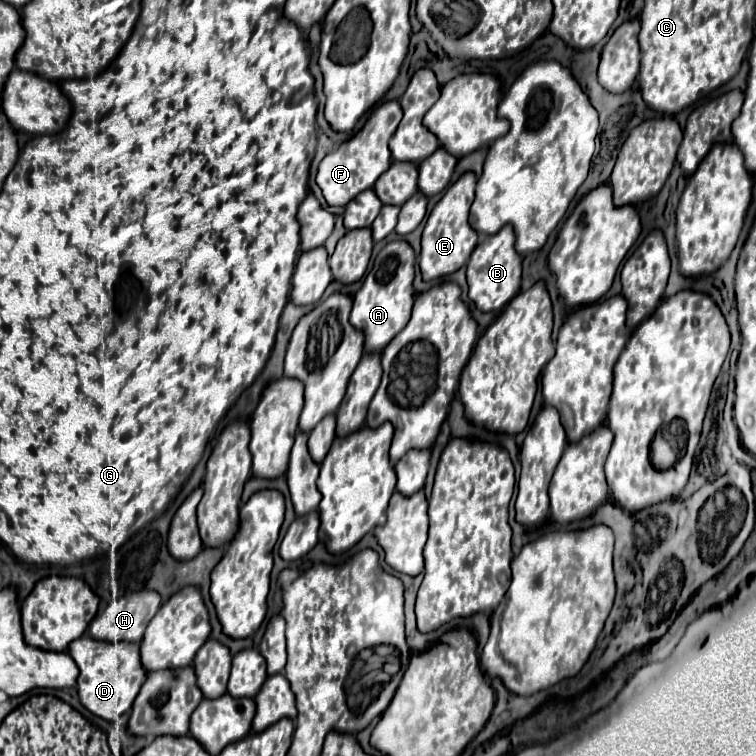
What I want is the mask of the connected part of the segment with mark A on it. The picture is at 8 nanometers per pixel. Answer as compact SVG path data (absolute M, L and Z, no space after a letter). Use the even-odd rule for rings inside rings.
M391 241L375 257L373 267L365 275L361 289L353 297L351 309L351 325L363 331L367 353L381 353L387 343L407 325L415 301L413 275L415 253L407 241Z

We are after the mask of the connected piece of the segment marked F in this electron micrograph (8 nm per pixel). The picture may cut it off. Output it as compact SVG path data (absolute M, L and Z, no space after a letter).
M385 101L377 105L367 121L363 123L361 131L357 131L349 141L343 141L335 151L323 157L317 171L317 185L323 191L323 197L329 205L347 205L357 193L371 189L373 183L379 179L383 171L391 165L391 151L389 151L389 139L395 133L395 127L401 121L401 105L399 101Z

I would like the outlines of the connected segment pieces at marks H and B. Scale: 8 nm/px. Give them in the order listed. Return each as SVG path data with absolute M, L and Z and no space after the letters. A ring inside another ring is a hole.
M131 591L107 603L89 623L89 635L99 641L133 641L139 643L147 623L159 611L161 595L157 591Z
M505 225L495 235L487 235L481 243L477 243L471 259L467 263L467 283L469 283L469 299L481 311L499 311L503 309L517 293L521 285L521 255L513 247L515 233L511 225Z

